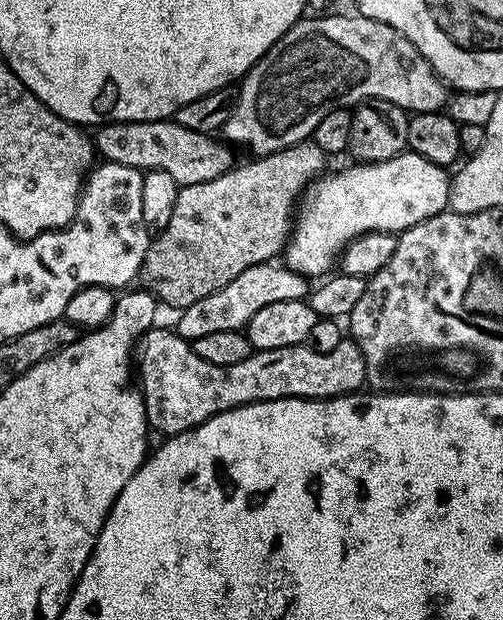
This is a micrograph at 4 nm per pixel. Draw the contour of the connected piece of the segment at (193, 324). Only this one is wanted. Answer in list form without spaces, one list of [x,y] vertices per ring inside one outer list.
[[[262,262],[260,266],[250,266],[237,276],[237,280],[229,280],[225,288],[197,300],[193,304],[182,307],[177,325],[177,333],[182,338],[194,340],[201,336],[209,336],[209,332],[225,332],[226,330],[243,330],[265,304],[277,304],[281,300],[304,301],[309,294],[308,275],[293,272],[286,264]]]

